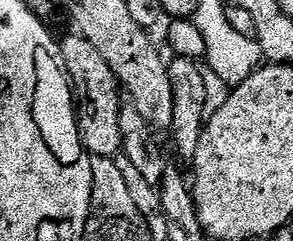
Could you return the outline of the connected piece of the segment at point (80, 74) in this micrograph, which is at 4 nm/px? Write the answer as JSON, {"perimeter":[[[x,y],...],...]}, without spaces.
{"perimeter":[[[73,33],[73,35],[63,39],[60,49],[58,45],[58,55],[61,64],[65,68],[65,73],[68,74],[69,80],[72,82],[74,99],[77,106],[77,125],[80,131],[80,140],[85,150],[91,156],[96,155],[111,158],[117,156],[123,148],[123,141],[121,139],[121,107],[123,102],[119,81],[113,71],[110,70],[110,65],[95,50],[95,46],[79,33]]]}

